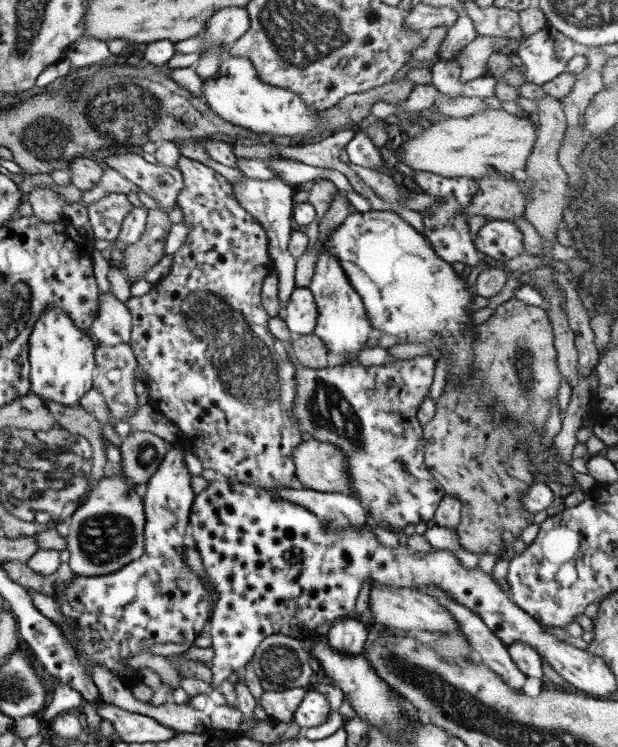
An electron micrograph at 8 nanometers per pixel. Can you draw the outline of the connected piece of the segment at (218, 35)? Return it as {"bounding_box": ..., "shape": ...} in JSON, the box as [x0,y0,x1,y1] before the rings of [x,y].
{"bounding_box":[173,6,250,54],"shape":[[[228,6],[215,12],[207,22],[207,28],[200,34],[183,41],[174,41],[173,47],[182,54],[201,53],[206,45],[218,43],[230,47],[249,29],[250,25],[249,14],[245,7]]]}

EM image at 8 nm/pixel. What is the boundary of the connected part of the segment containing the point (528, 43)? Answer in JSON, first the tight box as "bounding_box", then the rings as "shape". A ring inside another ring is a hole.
{"bounding_box":[514,26,576,85],"shape":[[[546,26],[542,30],[523,38],[516,49],[514,58],[521,65],[526,80],[543,85],[566,70],[568,61],[576,55],[574,43],[571,38],[564,36],[558,30]]]}

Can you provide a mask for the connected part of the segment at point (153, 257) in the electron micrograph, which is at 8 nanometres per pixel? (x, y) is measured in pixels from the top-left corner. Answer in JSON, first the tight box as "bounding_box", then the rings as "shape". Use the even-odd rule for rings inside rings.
{"bounding_box":[122,209,171,286],"shape":[[[148,209],[146,228],[141,237],[131,245],[122,246],[123,272],[130,286],[140,280],[164,256],[164,245],[171,222],[168,212]]]}

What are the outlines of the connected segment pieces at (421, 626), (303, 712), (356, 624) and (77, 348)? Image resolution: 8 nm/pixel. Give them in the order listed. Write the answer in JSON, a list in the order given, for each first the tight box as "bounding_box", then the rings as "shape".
[{"bounding_box":[368,586,461,633],"shape":[[[385,586],[384,588],[372,587],[368,594],[369,609],[372,618],[384,624],[392,631],[407,632],[409,630],[426,630],[428,632],[458,633],[461,628],[451,612],[448,612],[436,599],[425,591],[419,589]]]},{"bounding_box":[292,690,331,730],"shape":[[[308,690],[302,702],[295,708],[292,719],[302,730],[324,724],[331,713],[329,700],[316,690]]]},{"bounding_box":[326,616,368,655],"shape":[[[356,616],[342,618],[326,632],[330,646],[339,653],[355,655],[364,652],[368,640],[368,628]]]},{"bounding_box":[29,310,95,407],"shape":[[[46,310],[29,338],[31,392],[69,407],[77,406],[80,398],[93,387],[95,343],[87,332],[76,328],[64,310]]]}]

